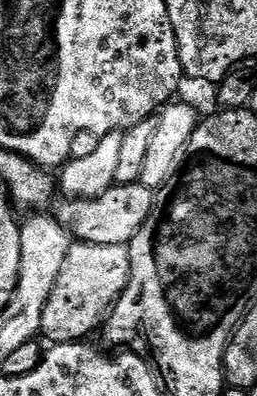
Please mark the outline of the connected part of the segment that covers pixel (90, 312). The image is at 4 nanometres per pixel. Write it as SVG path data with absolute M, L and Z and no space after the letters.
M87 241L71 244L68 255L64 255L64 265L56 278L56 287L52 287L52 295L48 295L48 303L44 306L41 336L55 345L85 342L89 333L99 332L107 313L128 287L129 278L129 245Z

